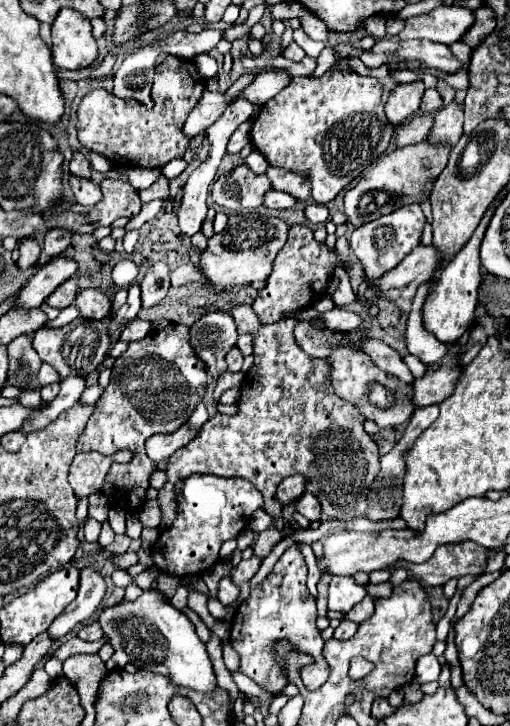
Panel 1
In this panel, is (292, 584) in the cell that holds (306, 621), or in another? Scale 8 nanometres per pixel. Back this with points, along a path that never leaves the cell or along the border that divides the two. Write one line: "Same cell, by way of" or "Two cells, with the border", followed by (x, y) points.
Same cell, by way of (295, 603)

